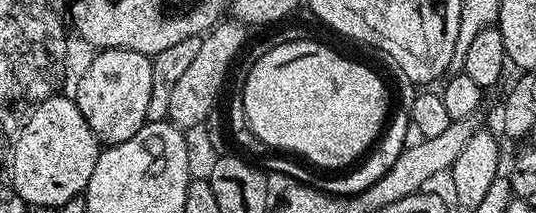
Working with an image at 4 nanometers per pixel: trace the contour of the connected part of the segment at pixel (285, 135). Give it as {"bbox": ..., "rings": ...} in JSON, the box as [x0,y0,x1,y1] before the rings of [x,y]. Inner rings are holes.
{"bbox":[239,39,390,169],"rings":[[[313,39],[277,43],[270,51],[263,52],[254,61],[245,79],[245,88],[240,88],[239,94],[249,127],[266,148],[278,147],[281,150],[278,152],[292,153],[314,167],[345,169],[356,164],[377,142],[390,110],[385,83],[367,64],[356,63]]]}

